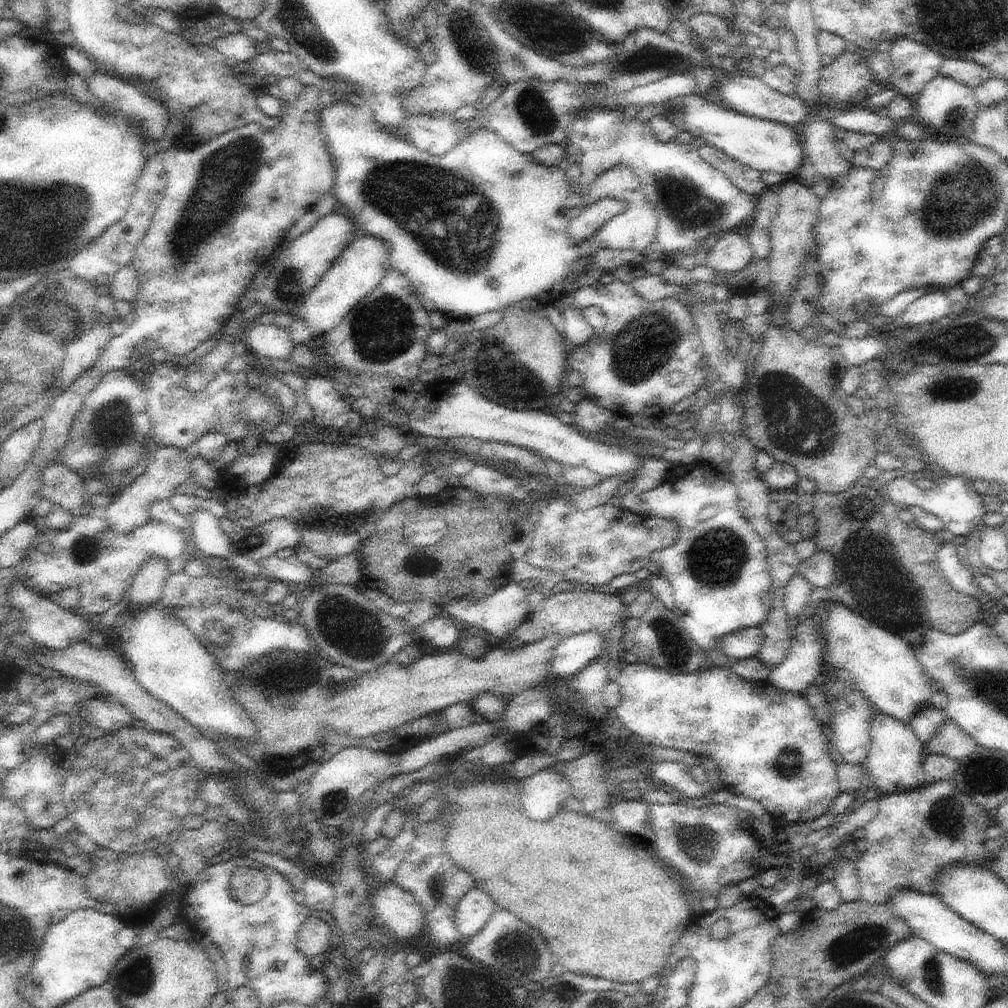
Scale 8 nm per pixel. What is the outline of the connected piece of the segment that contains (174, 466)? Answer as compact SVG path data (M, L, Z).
M162 445L158 448L144 474L141 474L130 486L123 488L119 498L102 511L108 526L116 534L123 535L131 533L152 520L149 512L150 506L157 500L169 499L174 493L180 491L179 488L182 485L188 484L192 461L193 457L190 454L174 445Z

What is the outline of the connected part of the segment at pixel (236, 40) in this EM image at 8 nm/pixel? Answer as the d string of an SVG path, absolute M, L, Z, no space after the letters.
M230 33L226 38L216 39L209 45L242 66L261 53L257 40L246 33Z

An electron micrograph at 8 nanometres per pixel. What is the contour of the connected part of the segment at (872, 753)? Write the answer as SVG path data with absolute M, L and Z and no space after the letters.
M872 705L871 710L871 745L867 759L864 762L864 767L869 774L868 786L875 786L876 788L882 790L884 795L907 791L908 789L917 787L918 785L925 785L926 780L929 781L930 779L926 777L923 772L923 762L926 754L926 748L923 742L918 738L916 732L914 732L912 726L910 726L910 723L899 721L897 718L891 717L886 713L882 713L877 706Z

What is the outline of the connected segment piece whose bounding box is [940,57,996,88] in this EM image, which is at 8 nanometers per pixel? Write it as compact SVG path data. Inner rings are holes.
M952 57L947 58L943 62L940 73L972 88L976 88L988 79L996 77L996 75L989 71L989 68L976 61Z

